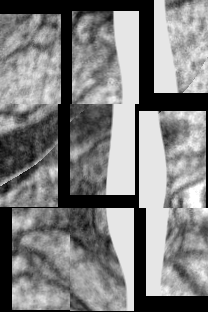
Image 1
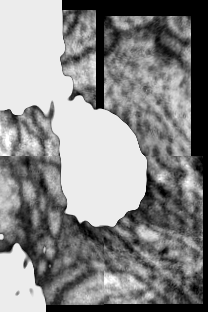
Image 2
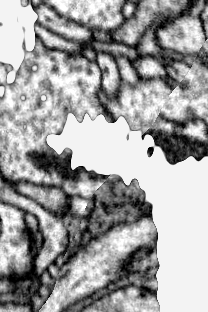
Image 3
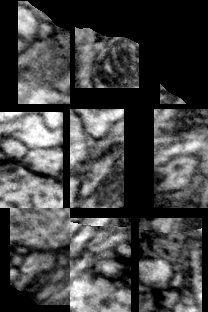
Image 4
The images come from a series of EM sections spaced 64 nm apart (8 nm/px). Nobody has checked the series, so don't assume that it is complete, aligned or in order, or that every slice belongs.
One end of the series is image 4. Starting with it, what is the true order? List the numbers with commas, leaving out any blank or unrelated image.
4, 2, 3, 1

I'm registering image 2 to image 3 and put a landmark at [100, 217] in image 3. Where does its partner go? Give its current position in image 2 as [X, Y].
[65, 239]

